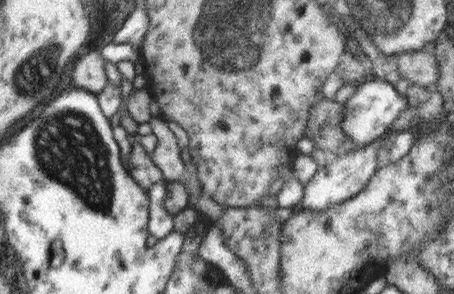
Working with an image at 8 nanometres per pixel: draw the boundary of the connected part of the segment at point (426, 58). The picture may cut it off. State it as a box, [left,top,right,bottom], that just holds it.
[395,49,438,88]

